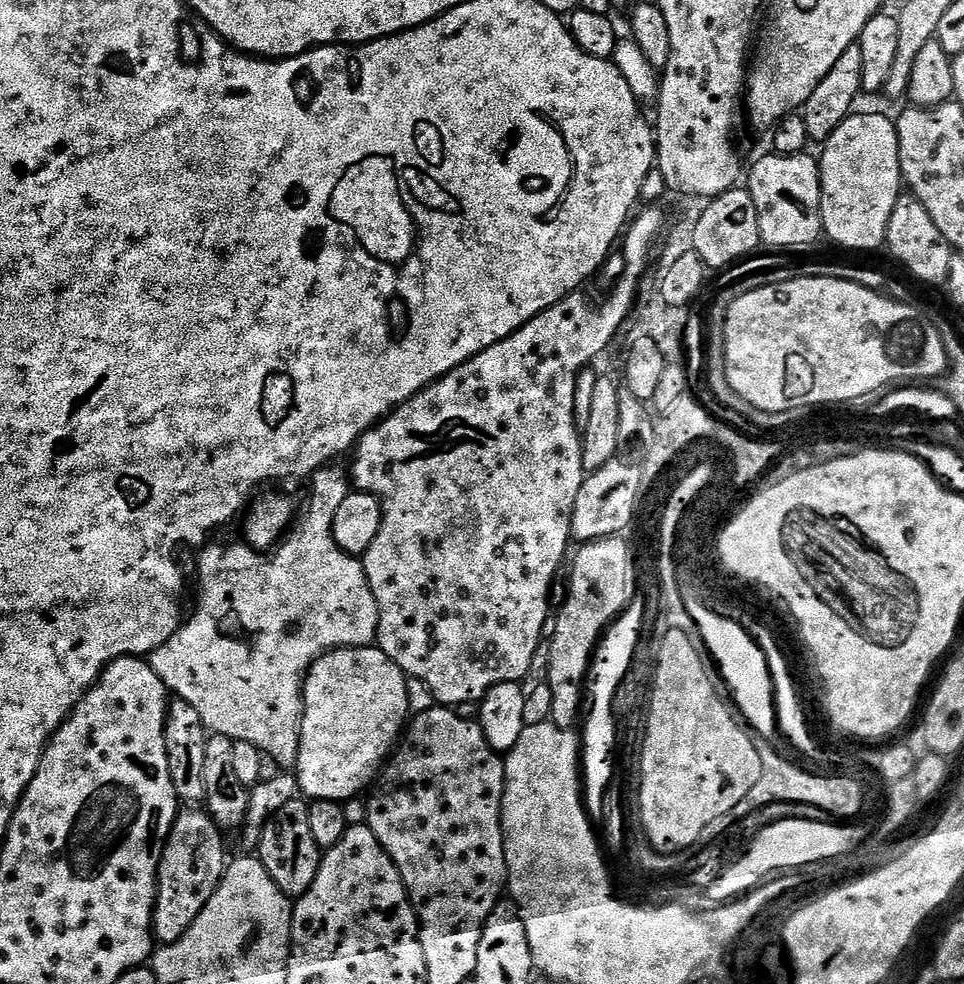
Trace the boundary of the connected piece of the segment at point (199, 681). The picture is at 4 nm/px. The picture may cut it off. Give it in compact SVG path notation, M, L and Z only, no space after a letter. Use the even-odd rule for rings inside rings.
M324 480L318 481L312 488L312 497L308 500L308 509L305 512L303 509L295 517L290 531L275 545L274 551L271 553L271 555L273 554L272 557L268 557L268 554L261 554L242 542L232 544L229 548L223 548L220 544L212 544L213 542L205 543L199 549L199 552L201 551L200 557L196 560L196 609L193 610L192 617L189 620L187 617L181 623L179 630L150 654L150 663L154 674L158 674L158 678L164 683L165 688L173 697L190 702L190 706L194 706L194 710L198 710L204 727L209 733L217 736L229 736L232 741L250 742L250 746L254 746L260 752L270 754L270 758L274 758L276 765L284 770L291 769L296 760L296 745L300 740L298 727L302 711L302 691L308 665L325 650L349 647L348 632L356 639L353 641L363 641L360 640L364 636L363 622L360 620L348 621L348 616L368 616L368 618L372 618L376 614L376 603L368 586L368 579L364 574L363 563L355 556L347 556L332 538L334 514L338 510L344 495L345 493L340 489L338 481L332 480L329 484ZM272 608L282 619L288 620L292 632L275 632L272 629Z

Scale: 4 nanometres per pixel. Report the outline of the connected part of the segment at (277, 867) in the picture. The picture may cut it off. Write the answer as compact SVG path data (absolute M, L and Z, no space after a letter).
M295 798L286 802L268 817L260 832L258 859L285 896L299 898L304 895L320 869L322 849L314 842L314 834L310 834L308 804L303 799Z

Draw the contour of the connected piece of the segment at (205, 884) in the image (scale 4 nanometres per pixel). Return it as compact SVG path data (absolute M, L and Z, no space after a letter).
M188 806L177 811L176 821L156 865L156 900L152 906L151 930L157 945L173 944L198 918L224 876L224 840L207 811Z

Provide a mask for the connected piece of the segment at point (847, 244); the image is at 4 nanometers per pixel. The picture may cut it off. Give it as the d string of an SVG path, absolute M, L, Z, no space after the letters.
M864 112L847 116L842 122L842 126L838 126L838 130L834 130L834 134L830 134L830 138L823 141L822 148L824 153L819 153L818 163L820 166L820 212L821 222L823 224L823 235L832 239L834 243L841 244L844 248L853 248L856 252L872 252L876 247L883 245L888 239L888 223L890 222L890 214L894 210L896 201L902 195L902 177L900 174L900 143L898 142L898 134L893 117L879 116L876 112Z

